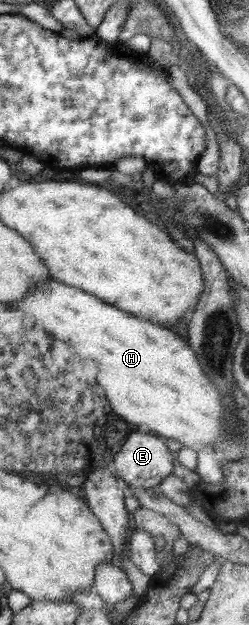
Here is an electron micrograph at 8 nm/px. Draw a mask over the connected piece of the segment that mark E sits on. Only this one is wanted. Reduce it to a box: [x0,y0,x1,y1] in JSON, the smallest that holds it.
[112,428,172,488]

